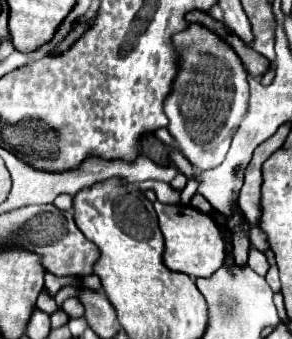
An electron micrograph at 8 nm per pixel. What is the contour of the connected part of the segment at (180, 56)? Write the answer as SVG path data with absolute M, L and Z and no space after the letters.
M189 24L185 30L177 32L173 36L173 48L177 56L177 76L173 80L169 96L165 98L165 114L169 118L167 130L171 132L175 146L193 164L193 168L209 170L225 160L225 154L235 136L235 128L239 128L243 116L247 114L247 102L251 94L247 70L231 44L203 24Z

